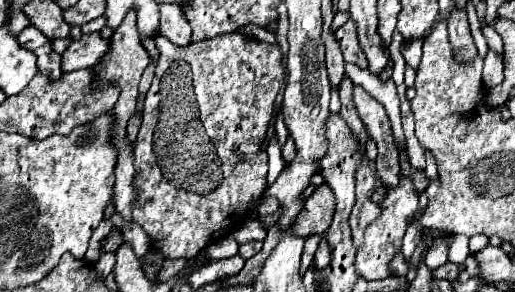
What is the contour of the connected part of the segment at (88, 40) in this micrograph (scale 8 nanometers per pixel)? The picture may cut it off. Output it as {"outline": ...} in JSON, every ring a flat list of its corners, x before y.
{"outline":[[99,33,83,35,79,41,73,41,61,55,61,69,67,73,93,67,103,57,103,53,107,53,107,45,109,41,101,39]]}

